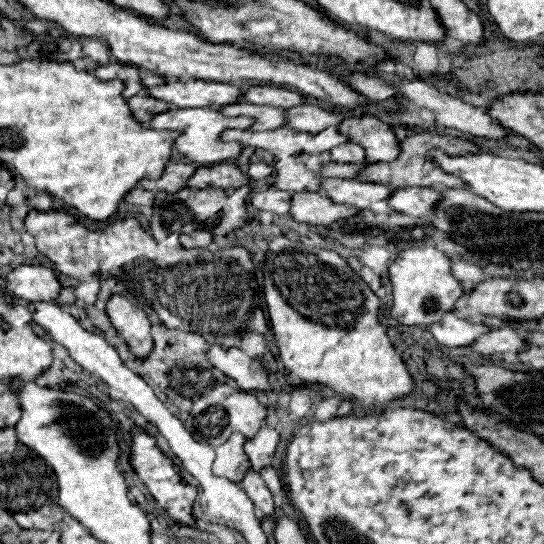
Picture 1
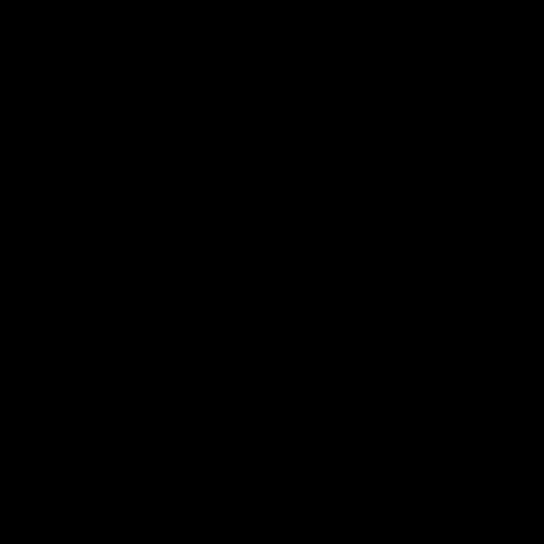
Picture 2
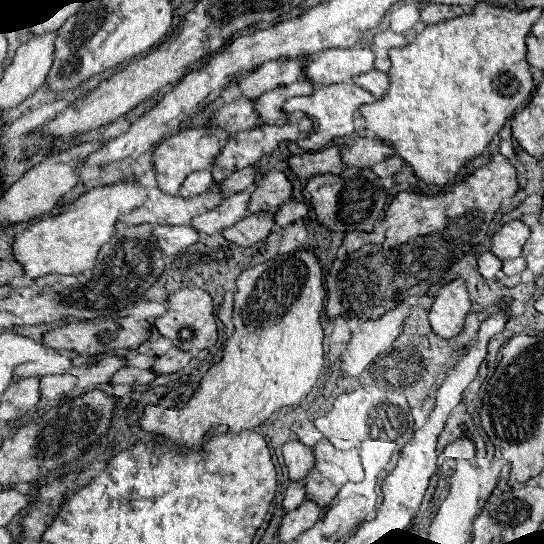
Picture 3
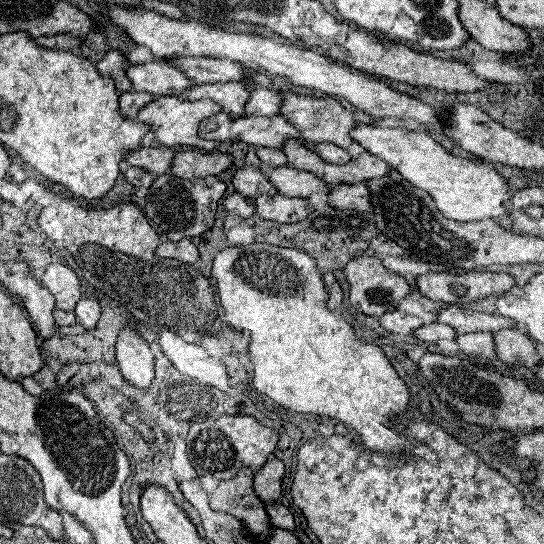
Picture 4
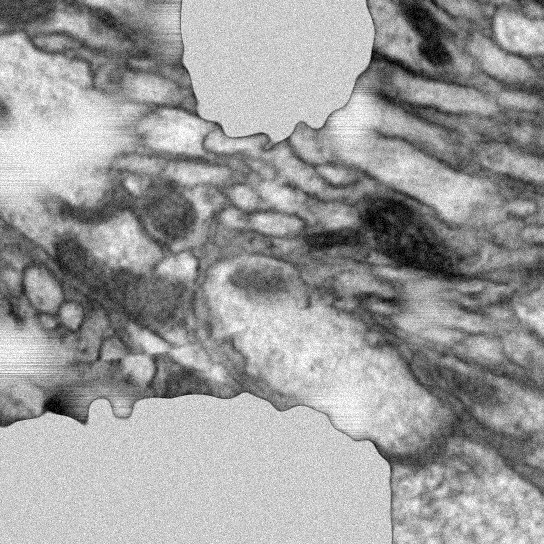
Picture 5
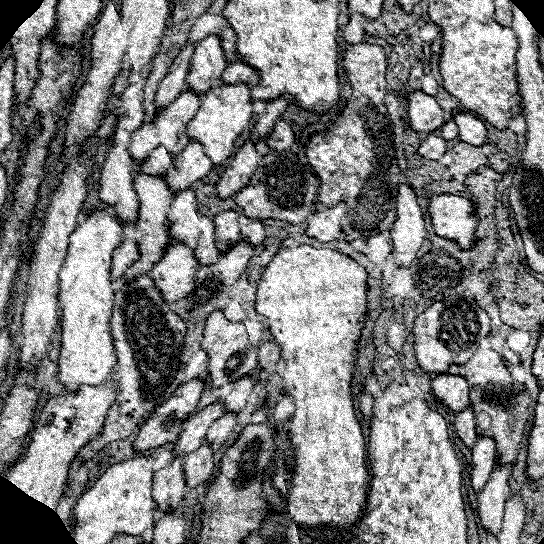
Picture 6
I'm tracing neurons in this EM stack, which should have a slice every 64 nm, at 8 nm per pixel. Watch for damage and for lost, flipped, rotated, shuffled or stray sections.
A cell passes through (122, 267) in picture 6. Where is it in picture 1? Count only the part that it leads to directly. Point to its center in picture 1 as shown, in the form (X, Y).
(349, 152)

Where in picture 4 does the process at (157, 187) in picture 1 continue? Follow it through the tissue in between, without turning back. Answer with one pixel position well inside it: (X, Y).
(158, 160)

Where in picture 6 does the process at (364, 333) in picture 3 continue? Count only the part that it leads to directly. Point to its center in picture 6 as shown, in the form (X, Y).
(408, 234)

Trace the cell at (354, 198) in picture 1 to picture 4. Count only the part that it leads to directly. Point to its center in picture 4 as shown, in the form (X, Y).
(292, 183)

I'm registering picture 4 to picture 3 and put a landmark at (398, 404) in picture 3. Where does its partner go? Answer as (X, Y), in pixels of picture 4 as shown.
(197, 434)

